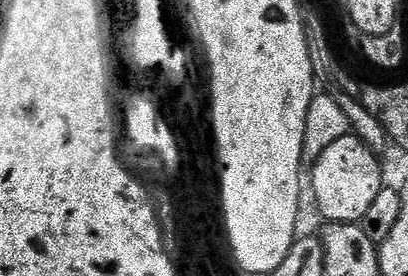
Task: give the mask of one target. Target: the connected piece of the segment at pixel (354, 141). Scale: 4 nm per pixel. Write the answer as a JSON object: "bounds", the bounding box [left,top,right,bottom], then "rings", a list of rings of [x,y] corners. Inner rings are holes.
{"bounds":[309,134,384,224],"rings":[[[354,134],[333,142],[309,168],[309,175],[322,219],[333,224],[362,222],[369,206],[384,188],[380,157]]]}

